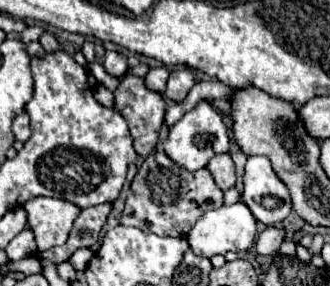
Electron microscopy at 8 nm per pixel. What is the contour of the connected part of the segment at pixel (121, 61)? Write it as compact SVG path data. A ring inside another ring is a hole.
M107 51L105 55L105 61L103 61L103 67L109 75L115 75L115 77L123 77L127 73L127 57L117 53L117 51Z

